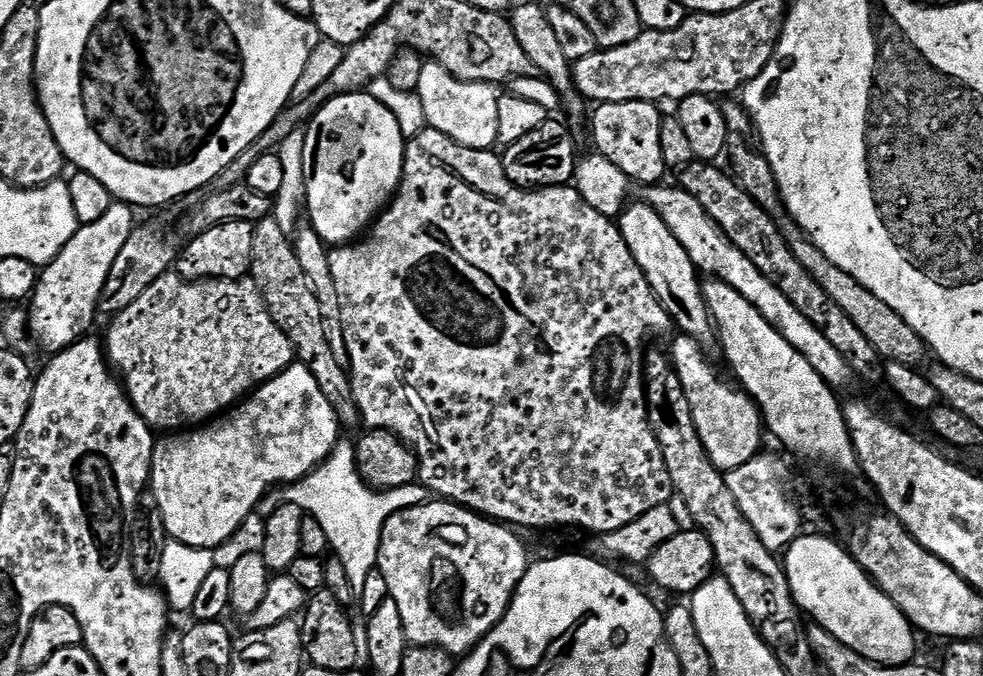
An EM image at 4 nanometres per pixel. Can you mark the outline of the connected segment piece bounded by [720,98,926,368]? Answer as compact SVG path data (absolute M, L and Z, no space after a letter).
M725 99L720 104L720 109L726 118L728 131L726 156L727 159L732 159L730 172L736 183L746 190L746 194L750 194L750 198L754 198L754 202L758 202L758 206L762 206L762 210L766 210L772 216L776 225L780 227L782 238L786 238L788 249L794 254L794 258L798 258L798 262L802 262L802 266L810 270L810 278L814 278L814 282L818 282L818 286L822 286L822 290L830 294L830 299L853 320L854 326L858 326L858 331L870 341L870 346L874 346L881 361L902 362L911 368L923 365L926 345L922 337L914 334L914 330L910 330L910 326L906 326L902 317L894 314L894 310L890 310L890 306L886 306L882 298L870 294L870 290L866 290L866 286L862 286L854 277L846 274L846 270L834 266L834 262L830 262L830 258L826 258L826 254L822 254L822 250L814 246L808 233L785 213L784 199L780 196L780 187L774 178L774 170L770 170L770 162L764 157L763 151L754 147L752 117L748 115L743 103L736 101L735 104L732 100L735 99Z

